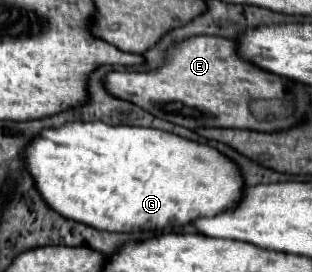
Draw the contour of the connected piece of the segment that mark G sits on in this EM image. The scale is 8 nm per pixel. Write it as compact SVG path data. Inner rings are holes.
M92 121L92 123L66 123L58 129L44 129L40 133L40 137L36 137L24 151L24 161L26 161L26 169L30 171L30 175L36 181L36 187L40 191L40 195L46 199L46 203L58 211L60 215L74 219L78 223L90 225L94 229L100 231L118 231L118 233L132 233L132 231L158 231L158 229L166 229L172 227L174 221L176 225L188 225L190 221L194 221L194 217L214 217L214 213L224 213L226 209L234 209L234 201L238 201L238 197L242 197L242 189L244 189L244 177L240 173L240 167L228 159L226 155L222 155L218 149L204 145L204 143L196 143L184 137L178 137L174 133L166 133L166 131L158 131L158 129L150 129L150 127L126 127L126 125L106 125L102 121Z

